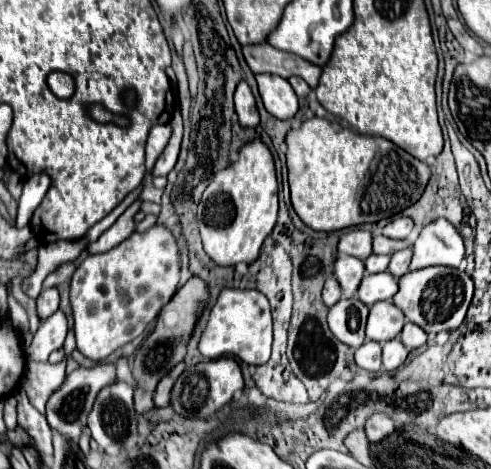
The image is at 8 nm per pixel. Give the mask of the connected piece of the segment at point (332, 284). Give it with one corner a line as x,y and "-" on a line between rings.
330,276
330,278
326,280
326,284
324,284
324,290
322,290
322,300
324,300
324,304
330,308
330,306
334,306
340,298
342,298
342,294
340,294
338,280
336,280
334,276

